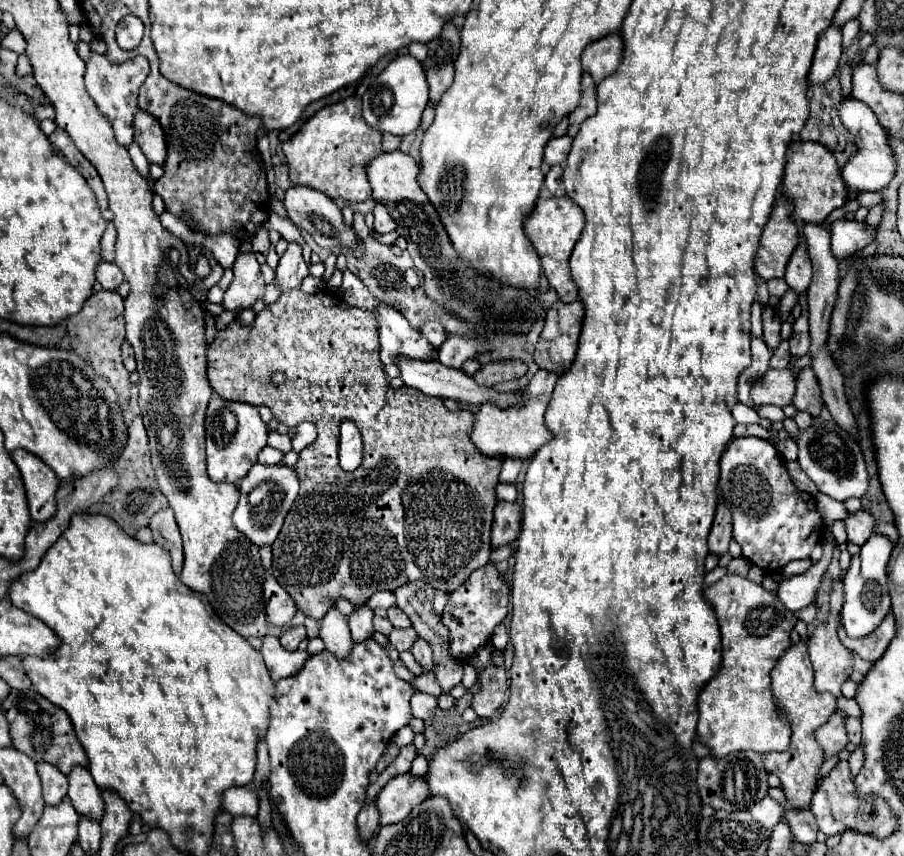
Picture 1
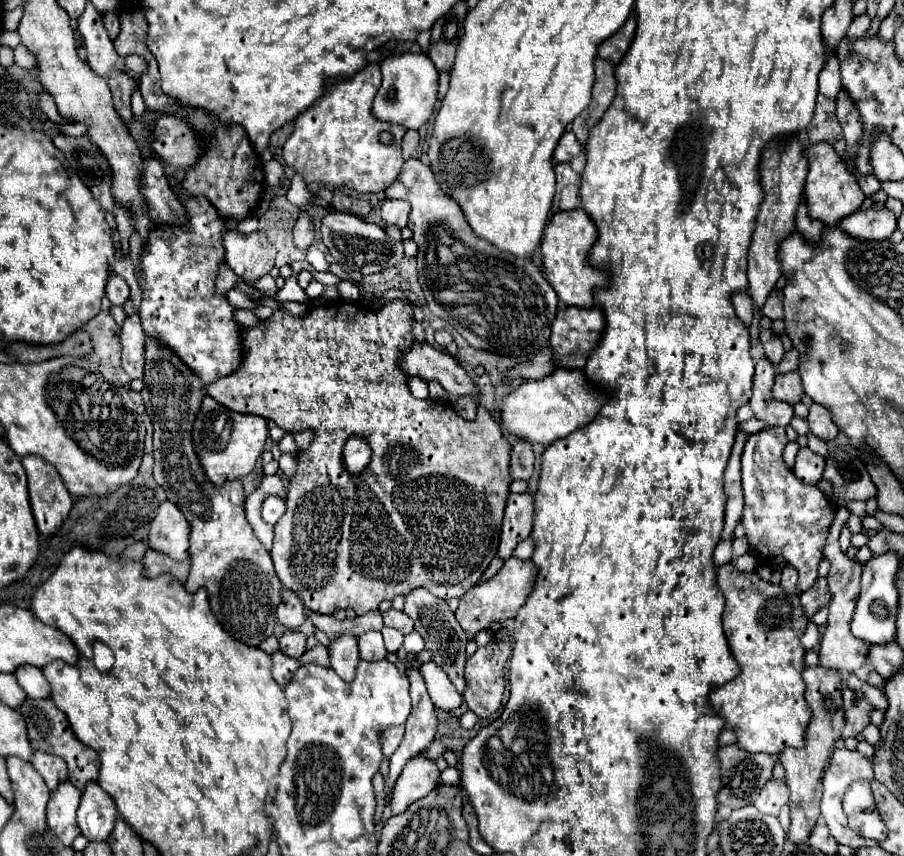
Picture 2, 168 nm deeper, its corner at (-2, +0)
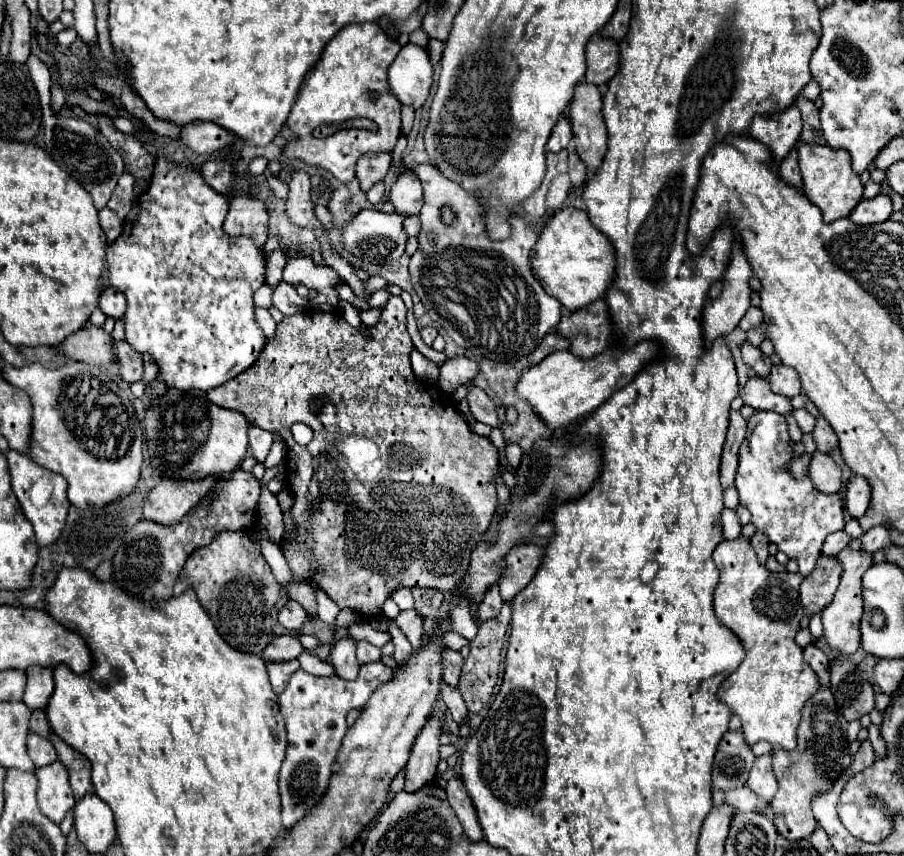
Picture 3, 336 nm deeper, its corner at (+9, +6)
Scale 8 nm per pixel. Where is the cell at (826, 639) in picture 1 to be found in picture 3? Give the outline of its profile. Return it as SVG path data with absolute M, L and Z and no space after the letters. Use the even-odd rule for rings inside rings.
M845 547L843 551L837 553L837 561L841 563L843 573L841 573L841 583L839 583L839 589L837 589L833 601L821 611L823 631L825 631L823 637L831 651L851 657L859 649L859 643L861 643L861 635L857 631L857 621L861 619L861 575L873 565L873 561L871 561L871 553L867 553L863 549L853 551L849 547Z

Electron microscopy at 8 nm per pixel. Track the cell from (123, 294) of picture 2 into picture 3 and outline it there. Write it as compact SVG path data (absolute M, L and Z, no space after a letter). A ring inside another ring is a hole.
M105 287L101 291L101 297L99 297L99 307L105 315L109 315L113 319L123 319L123 315L125 315L125 295L121 295L121 291L117 291L115 287Z

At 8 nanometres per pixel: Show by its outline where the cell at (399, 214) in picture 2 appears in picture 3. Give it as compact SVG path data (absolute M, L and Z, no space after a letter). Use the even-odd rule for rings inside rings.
M409 173L397 177L395 185L389 191L389 201L393 203L395 213L407 215L407 217L417 215L423 203L423 189L419 179Z

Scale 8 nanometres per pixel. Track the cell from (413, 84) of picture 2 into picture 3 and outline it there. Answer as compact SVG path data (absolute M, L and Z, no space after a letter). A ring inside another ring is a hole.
M407 43L391 63L387 75L389 93L395 95L401 105L421 109L433 83L427 49Z

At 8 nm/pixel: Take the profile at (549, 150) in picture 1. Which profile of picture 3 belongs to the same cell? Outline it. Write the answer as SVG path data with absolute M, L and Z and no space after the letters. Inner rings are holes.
M559 117L557 125L553 127L553 133L551 133L551 137L549 137L547 149L549 149L551 153L559 153L561 149L565 149L565 147L569 145L571 137L573 137L573 131L571 131L569 121L567 121L565 117Z

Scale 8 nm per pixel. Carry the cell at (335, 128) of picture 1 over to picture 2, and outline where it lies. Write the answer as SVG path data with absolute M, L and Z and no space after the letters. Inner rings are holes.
M379 63L368 64L354 77L332 79L326 85L326 97L296 117L294 133L282 149L282 157L308 185L344 185L358 193L380 193L396 179L404 165L400 143L408 129L388 125L372 113L372 101L381 81ZM382 131L390 131L394 135L392 145L382 145L378 141Z

